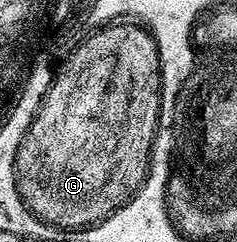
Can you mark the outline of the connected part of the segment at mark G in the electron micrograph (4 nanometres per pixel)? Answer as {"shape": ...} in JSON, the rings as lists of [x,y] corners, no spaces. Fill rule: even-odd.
{"shape":[[[110,22],[96,30],[61,61],[53,85],[39,101],[16,155],[18,180],[29,207],[56,224],[94,220],[114,204],[120,204],[137,187],[137,181],[146,178],[149,155],[155,147],[149,128],[156,132],[159,128],[159,120],[153,116],[153,72],[161,72],[161,67],[152,32],[137,22]]]}

